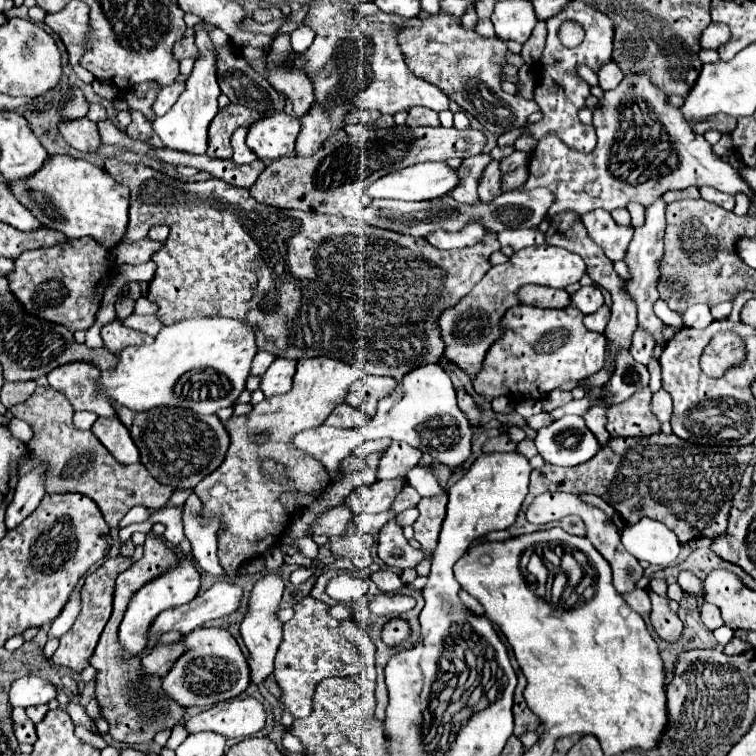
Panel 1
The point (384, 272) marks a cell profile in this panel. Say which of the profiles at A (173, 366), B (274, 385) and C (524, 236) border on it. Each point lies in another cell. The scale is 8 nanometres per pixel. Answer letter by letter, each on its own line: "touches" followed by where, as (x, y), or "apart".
A: touches (214, 316)
B: touches (288, 358)
C: touches (498, 239)

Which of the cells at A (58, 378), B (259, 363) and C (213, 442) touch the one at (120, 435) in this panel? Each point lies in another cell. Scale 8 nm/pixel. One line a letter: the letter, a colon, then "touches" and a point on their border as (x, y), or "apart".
A: touches (107, 416)
B: apart
C: touches (130, 435)

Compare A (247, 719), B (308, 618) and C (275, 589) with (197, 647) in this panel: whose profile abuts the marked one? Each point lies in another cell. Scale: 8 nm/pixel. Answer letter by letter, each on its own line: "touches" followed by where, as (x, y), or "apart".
A: touches (224, 701)
B: apart
C: touches (249, 671)

